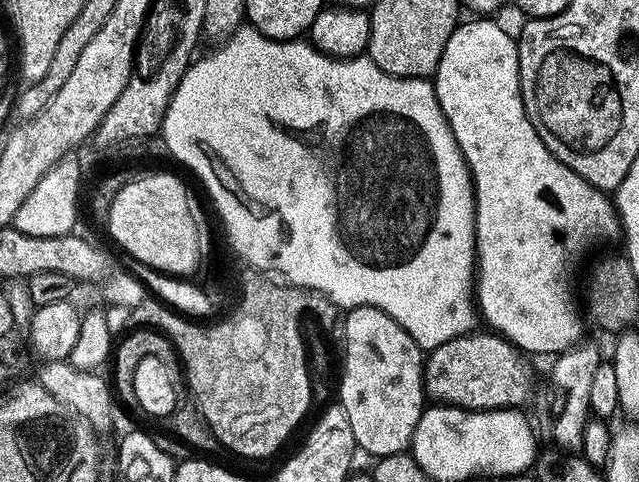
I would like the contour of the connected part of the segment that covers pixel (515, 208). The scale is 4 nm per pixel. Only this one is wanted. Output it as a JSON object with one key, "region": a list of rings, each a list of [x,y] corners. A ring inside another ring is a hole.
{"region":[[[473,17],[470,23],[458,22],[451,33],[447,45],[437,62],[435,78],[432,80],[433,90],[437,92],[437,103],[441,107],[453,136],[457,148],[465,156],[465,163],[469,166],[471,176],[471,190],[475,196],[475,210],[477,213],[477,261],[475,264],[475,303],[479,308],[479,315],[490,323],[496,334],[505,336],[514,347],[522,352],[534,351],[537,355],[556,356],[578,342],[577,326],[581,323],[581,315],[577,312],[577,303],[573,300],[573,274],[581,263],[585,251],[592,249],[596,243],[604,239],[613,239],[622,234],[621,220],[615,210],[615,203],[606,192],[598,187],[592,187],[579,173],[575,173],[567,165],[560,163],[550,151],[546,149],[540,134],[531,120],[525,116],[525,106],[521,100],[521,73],[517,69],[517,45],[514,36],[509,36],[503,28],[489,17]]]}

